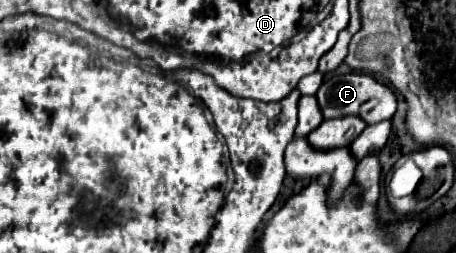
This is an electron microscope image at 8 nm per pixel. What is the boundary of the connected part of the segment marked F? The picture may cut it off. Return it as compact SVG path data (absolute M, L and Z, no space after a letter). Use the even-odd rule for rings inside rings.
M332 71L332 73L324 75L324 83L320 85L316 97L318 97L320 109L324 113L324 119L334 119L340 115L358 115L368 125L390 119L398 107L394 91L388 85L376 81L372 75L366 75L366 73L336 73L336 71Z

